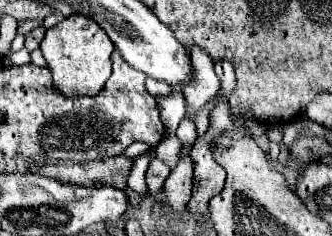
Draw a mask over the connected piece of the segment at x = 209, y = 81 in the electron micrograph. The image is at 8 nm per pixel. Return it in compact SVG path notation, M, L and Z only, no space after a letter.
M191 47L191 59L193 59L193 81L183 85L183 99L187 109L199 111L211 95L215 95L221 89L221 83L213 71L213 59L209 53L201 47Z

